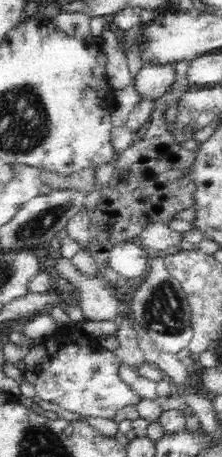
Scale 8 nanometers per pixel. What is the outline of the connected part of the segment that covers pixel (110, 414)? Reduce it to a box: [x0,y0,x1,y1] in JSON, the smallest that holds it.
[32,334,141,418]

